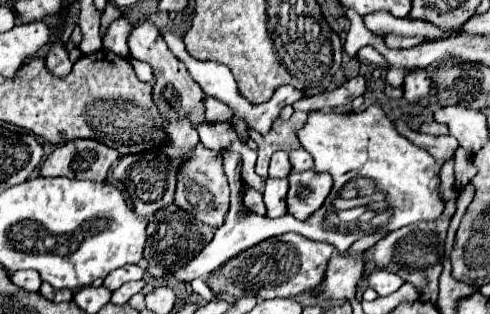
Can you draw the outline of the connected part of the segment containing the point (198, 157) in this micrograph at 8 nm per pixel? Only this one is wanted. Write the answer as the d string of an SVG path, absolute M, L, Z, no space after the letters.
M202 143L194 147L188 161L180 167L180 177L176 177L174 203L210 227L220 227L224 223L230 207L230 189L222 167L222 155L218 151L206 149Z

